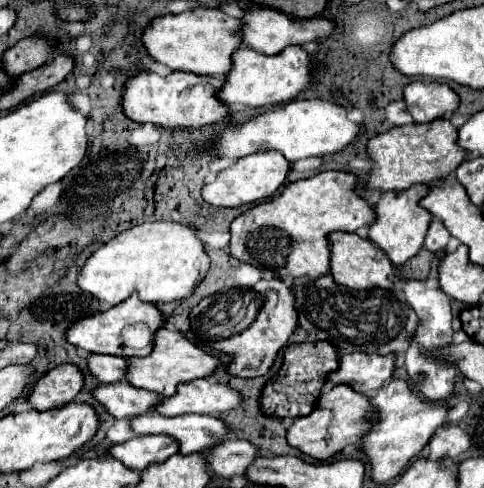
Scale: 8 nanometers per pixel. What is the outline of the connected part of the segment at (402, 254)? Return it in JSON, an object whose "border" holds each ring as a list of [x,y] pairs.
{"border":[[[412,185],[410,189],[404,191],[384,191],[378,205],[374,207],[376,211],[376,221],[370,225],[368,237],[386,253],[390,255],[390,261],[394,265],[406,263],[410,257],[414,257],[422,245],[424,237],[428,231],[428,225],[432,221],[432,213],[420,205],[420,201],[428,195],[430,187],[428,185]]]}

